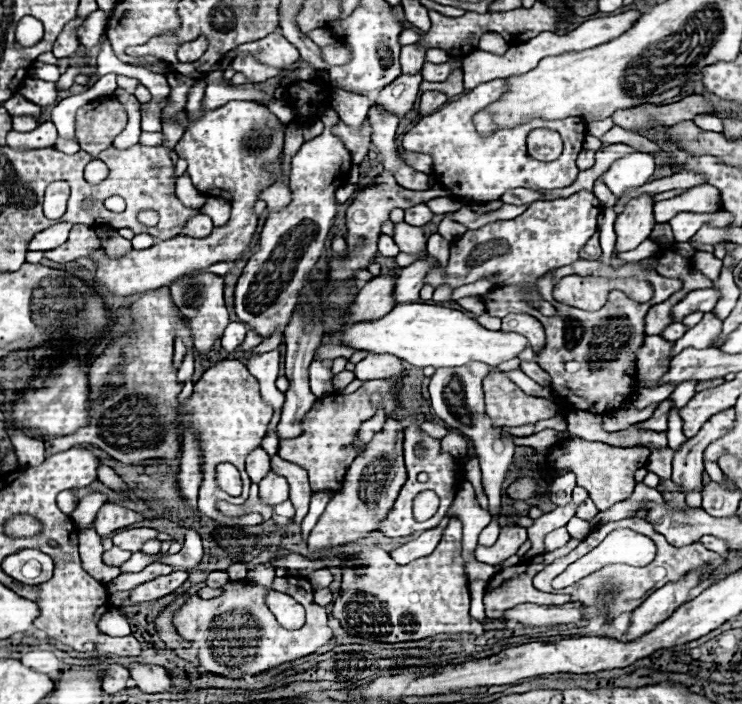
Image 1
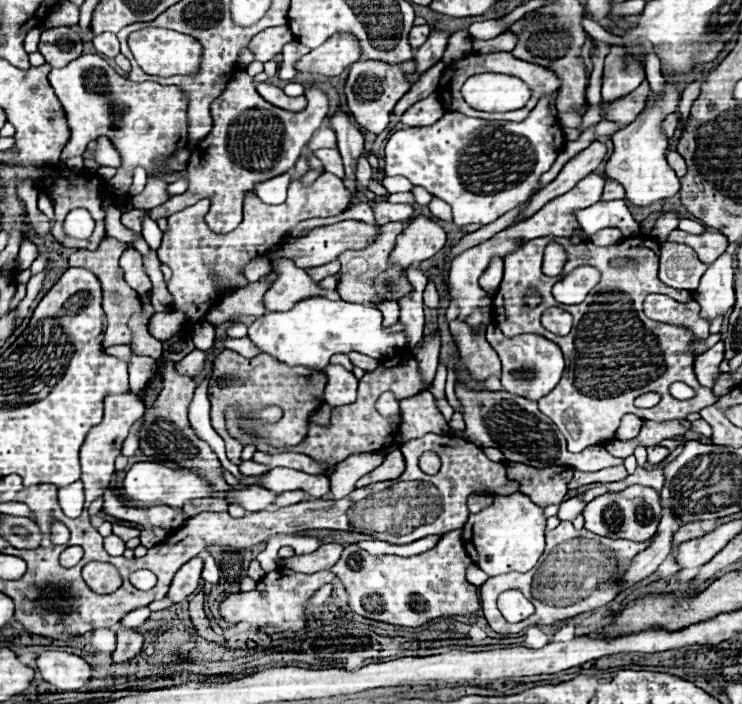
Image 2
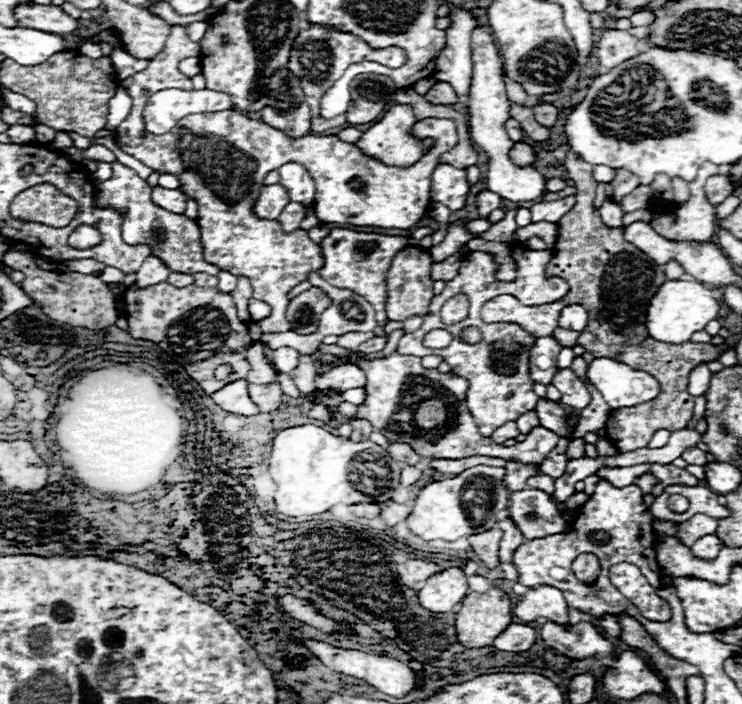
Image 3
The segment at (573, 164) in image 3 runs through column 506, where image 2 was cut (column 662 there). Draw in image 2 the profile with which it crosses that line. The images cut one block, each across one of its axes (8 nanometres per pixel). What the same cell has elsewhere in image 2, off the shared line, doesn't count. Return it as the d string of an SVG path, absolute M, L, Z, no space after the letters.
M650 294L644 302L644 312L648 318L664 324L684 326L696 334L696 338L708 338L708 320L700 320L700 306L696 300L690 300L688 304L676 302L662 294Z

